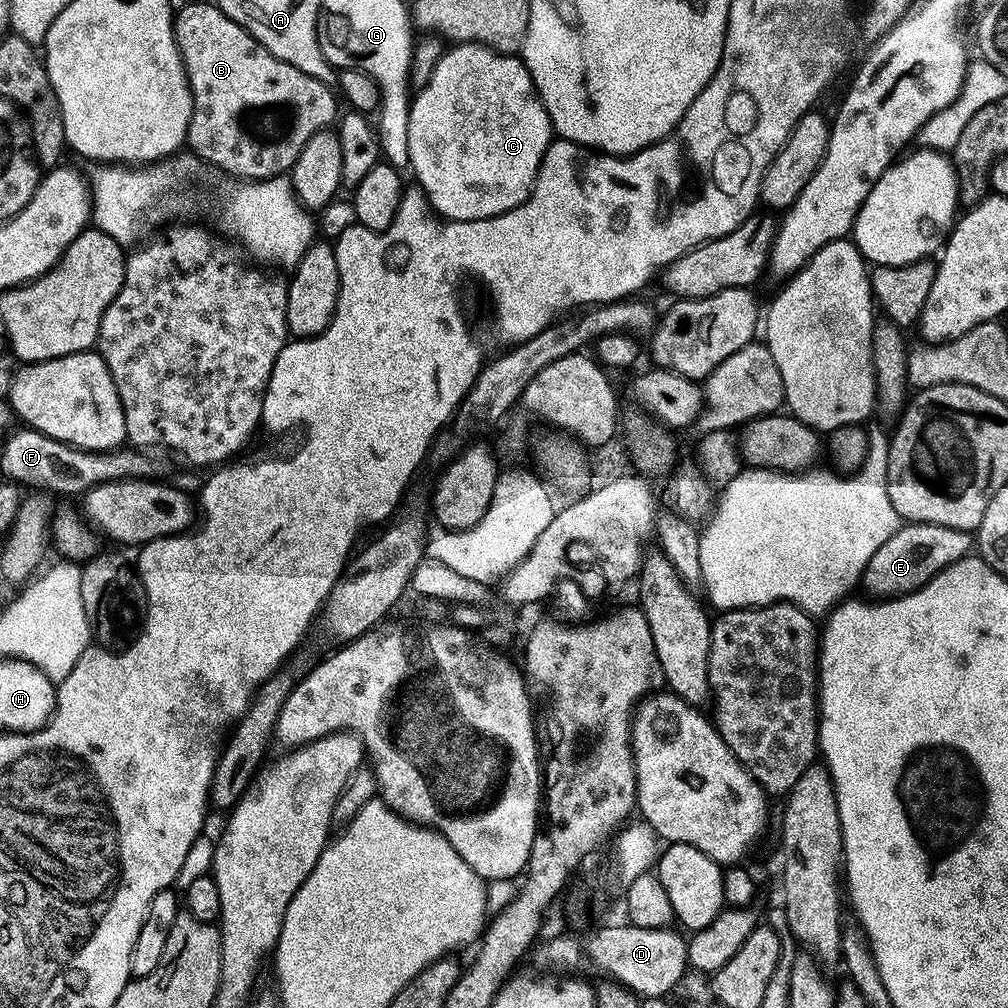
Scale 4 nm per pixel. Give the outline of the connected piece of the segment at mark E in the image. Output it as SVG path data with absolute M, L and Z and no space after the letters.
M901 523L896 533L891 534L886 542L875 551L865 566L862 588L876 598L895 598L916 592L926 582L930 582L942 570L951 564L965 559L968 551L973 551L974 536L972 532L954 530L950 526L933 524Z

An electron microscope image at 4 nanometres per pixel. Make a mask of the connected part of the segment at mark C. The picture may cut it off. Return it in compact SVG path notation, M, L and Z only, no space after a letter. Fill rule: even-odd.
M460 42L449 47L444 56L434 66L434 74L430 78L430 82L426 82L426 86L419 89L410 100L408 110L408 163L410 172L416 175L417 181L415 180L415 183L420 191L428 197L431 211L445 221L490 218L502 214L506 210L514 210L522 202L526 202L526 198L532 193L532 187L536 181L542 158L553 139L554 133L548 112L539 96L536 95L536 87L523 59L516 54L495 52L493 48L485 48L483 44Z

